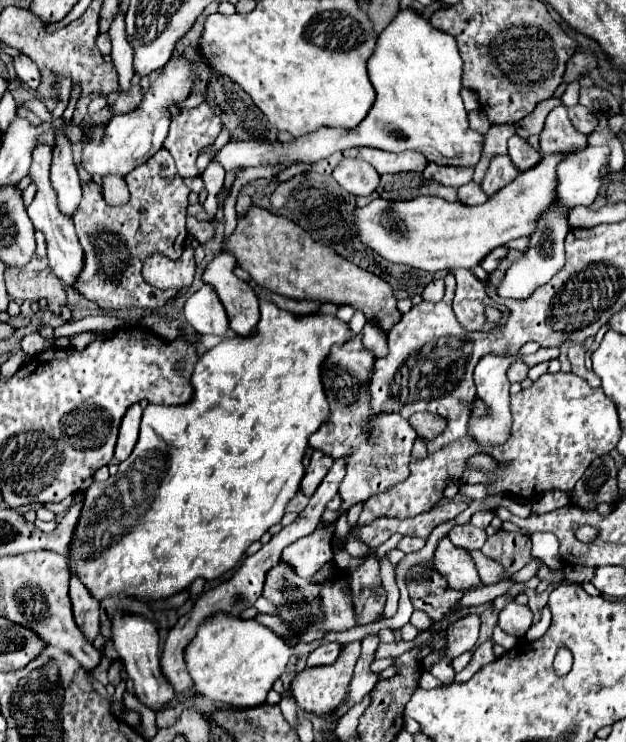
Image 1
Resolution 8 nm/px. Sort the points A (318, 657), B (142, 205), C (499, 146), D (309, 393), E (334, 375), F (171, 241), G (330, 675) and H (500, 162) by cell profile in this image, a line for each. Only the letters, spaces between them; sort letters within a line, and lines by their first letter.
A
B F
C
D
E
G
H

